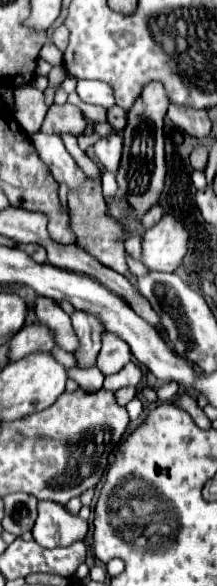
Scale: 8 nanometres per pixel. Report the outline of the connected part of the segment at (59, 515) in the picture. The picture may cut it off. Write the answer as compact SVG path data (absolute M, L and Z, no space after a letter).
M39 502L39 514L33 526L33 540L43 548L63 548L87 534L87 520L71 514L55 502Z

